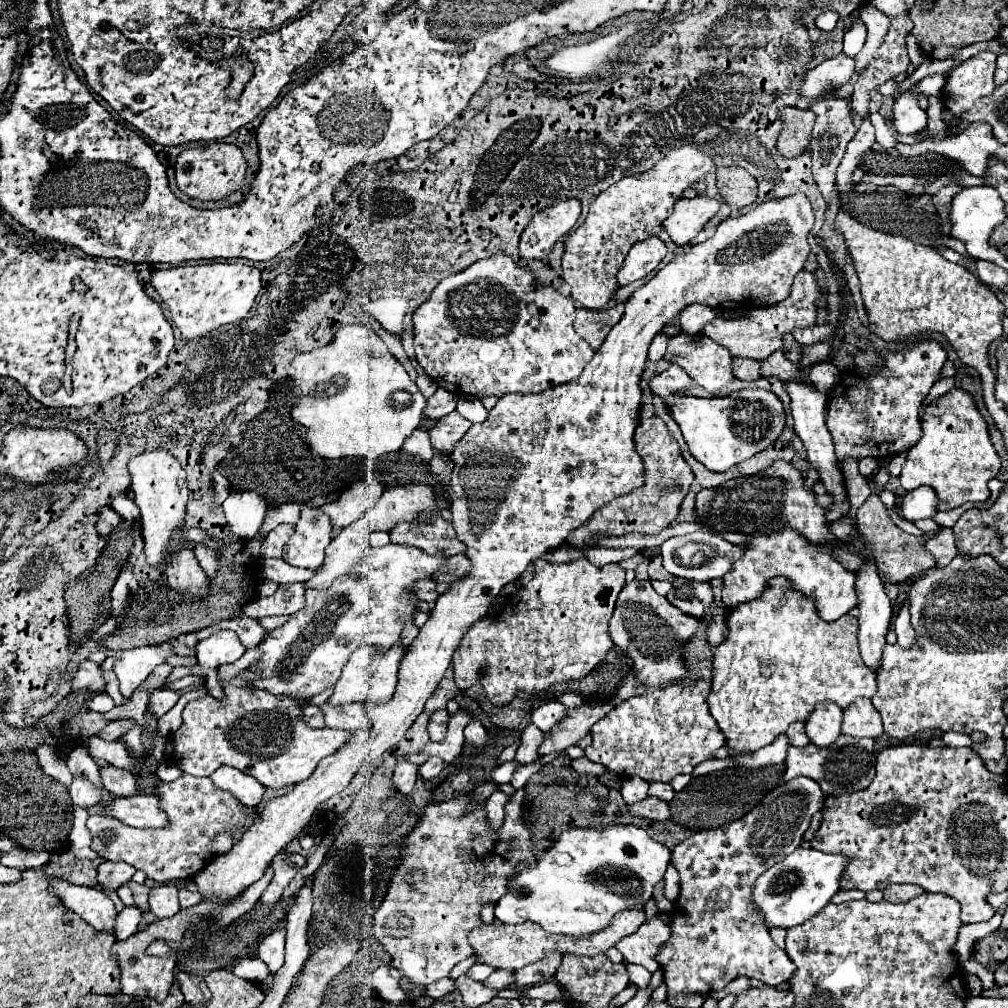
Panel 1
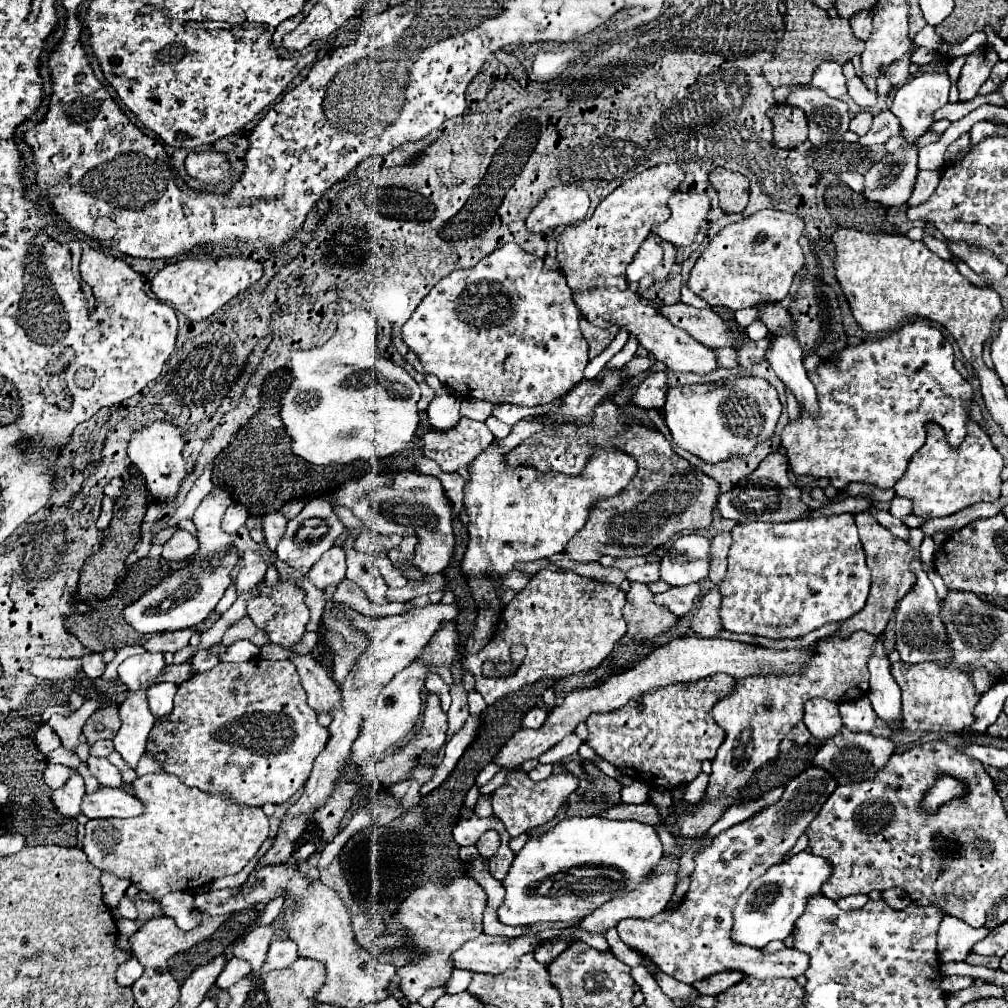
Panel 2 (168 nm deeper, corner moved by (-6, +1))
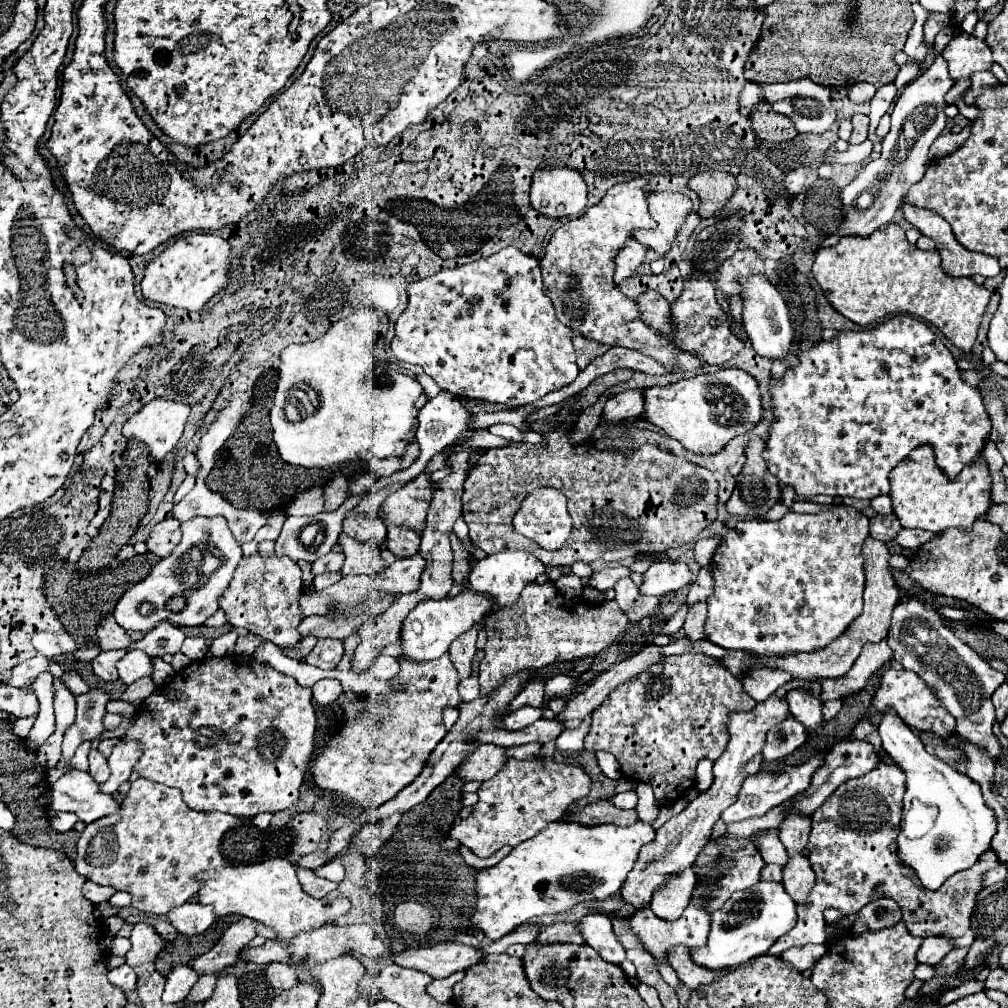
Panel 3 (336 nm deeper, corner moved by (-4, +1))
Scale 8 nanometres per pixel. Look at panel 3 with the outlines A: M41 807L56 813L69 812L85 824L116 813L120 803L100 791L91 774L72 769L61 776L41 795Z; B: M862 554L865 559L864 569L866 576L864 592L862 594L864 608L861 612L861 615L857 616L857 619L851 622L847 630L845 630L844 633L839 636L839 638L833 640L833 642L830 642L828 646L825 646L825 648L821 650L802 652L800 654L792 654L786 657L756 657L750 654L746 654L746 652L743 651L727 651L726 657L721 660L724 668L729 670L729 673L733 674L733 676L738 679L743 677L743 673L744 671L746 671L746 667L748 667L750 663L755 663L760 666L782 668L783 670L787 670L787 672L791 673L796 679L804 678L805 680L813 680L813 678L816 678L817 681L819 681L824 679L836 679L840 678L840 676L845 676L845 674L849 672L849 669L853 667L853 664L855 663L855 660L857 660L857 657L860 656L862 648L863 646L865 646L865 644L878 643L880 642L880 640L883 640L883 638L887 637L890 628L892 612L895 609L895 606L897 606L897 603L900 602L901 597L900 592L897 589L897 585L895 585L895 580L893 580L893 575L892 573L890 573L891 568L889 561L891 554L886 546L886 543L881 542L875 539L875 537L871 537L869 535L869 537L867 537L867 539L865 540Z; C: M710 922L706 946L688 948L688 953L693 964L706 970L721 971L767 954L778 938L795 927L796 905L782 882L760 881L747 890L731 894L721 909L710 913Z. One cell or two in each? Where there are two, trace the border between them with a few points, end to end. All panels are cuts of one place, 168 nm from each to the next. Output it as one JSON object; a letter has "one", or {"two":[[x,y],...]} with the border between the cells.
{"A":"one","B":"one","C":"one"}

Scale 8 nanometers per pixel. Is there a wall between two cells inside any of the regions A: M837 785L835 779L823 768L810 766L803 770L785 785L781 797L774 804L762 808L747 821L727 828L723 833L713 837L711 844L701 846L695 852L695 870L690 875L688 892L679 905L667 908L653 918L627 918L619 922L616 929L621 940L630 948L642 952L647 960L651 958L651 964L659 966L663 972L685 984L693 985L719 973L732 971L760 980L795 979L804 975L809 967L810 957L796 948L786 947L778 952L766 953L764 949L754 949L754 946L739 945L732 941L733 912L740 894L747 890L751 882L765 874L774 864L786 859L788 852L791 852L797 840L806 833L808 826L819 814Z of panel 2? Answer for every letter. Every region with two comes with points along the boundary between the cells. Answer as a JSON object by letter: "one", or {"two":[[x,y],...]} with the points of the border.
{"A":"one"}

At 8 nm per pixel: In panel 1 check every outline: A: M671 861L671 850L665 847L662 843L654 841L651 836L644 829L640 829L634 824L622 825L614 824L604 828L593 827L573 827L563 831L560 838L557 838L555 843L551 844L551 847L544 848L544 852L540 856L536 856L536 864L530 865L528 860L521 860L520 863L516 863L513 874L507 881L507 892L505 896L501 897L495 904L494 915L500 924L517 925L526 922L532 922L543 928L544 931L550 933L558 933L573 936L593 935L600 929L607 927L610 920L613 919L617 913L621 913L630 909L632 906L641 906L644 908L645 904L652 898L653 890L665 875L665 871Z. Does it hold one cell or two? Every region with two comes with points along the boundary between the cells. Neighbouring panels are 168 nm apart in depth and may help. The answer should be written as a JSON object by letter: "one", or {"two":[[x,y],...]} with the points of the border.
{"A":"one"}

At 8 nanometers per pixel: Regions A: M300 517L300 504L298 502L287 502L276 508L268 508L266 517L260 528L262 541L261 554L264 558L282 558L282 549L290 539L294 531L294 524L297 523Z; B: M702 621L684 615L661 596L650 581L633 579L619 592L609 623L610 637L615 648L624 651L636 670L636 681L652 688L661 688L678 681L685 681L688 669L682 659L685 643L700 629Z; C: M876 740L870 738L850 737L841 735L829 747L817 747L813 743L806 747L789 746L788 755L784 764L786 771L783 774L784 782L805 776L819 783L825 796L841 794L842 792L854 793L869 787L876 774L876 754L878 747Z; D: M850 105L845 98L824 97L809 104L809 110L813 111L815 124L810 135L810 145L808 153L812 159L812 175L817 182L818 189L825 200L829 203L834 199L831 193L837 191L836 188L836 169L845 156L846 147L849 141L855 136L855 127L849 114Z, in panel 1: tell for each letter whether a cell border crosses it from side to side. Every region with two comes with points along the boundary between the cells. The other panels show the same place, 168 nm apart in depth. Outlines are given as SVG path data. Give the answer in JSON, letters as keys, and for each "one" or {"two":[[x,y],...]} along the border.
{"A":{"two":[[293,525],[279,523],[265,537]]},"B":"one","C":"one","D":"one"}

